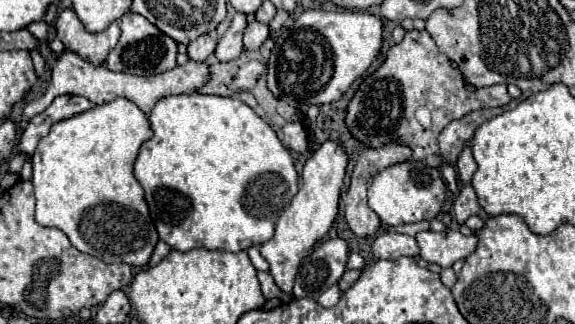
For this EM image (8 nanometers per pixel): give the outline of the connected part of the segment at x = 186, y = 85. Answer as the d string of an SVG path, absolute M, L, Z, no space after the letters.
M65 51L53 65L53 87L49 87L45 93L43 99L31 103L25 107L23 111L23 117L21 117L21 129L25 129L25 125L29 123L31 117L35 117L37 113L41 113L47 105L51 105L51 97L57 95L83 95L87 97L89 101L93 101L95 105L105 105L109 103L111 99L115 97L125 97L129 101L133 101L145 115L151 113L153 105L157 99L161 97L167 97L167 95L181 95L181 93L195 93L199 91L207 81L211 79L211 71L209 71L209 65L205 61L187 61L185 65L177 65L175 69L169 69L165 73L157 73L157 75L151 75L151 77L139 77L139 75L131 75L131 73L115 73L115 71L109 71L105 65L93 65L89 61L85 61L83 57L79 57L77 53L73 51Z

